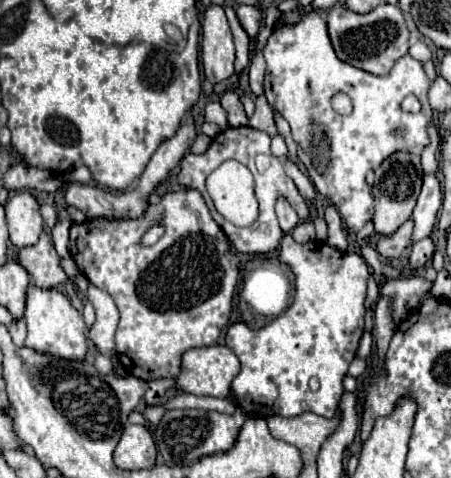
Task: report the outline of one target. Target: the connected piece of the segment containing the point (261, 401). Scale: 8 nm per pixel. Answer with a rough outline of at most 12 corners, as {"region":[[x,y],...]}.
{"region":[[280,243],[292,305],[226,345],[248,417],[332,419],[364,333],[360,253]]}

